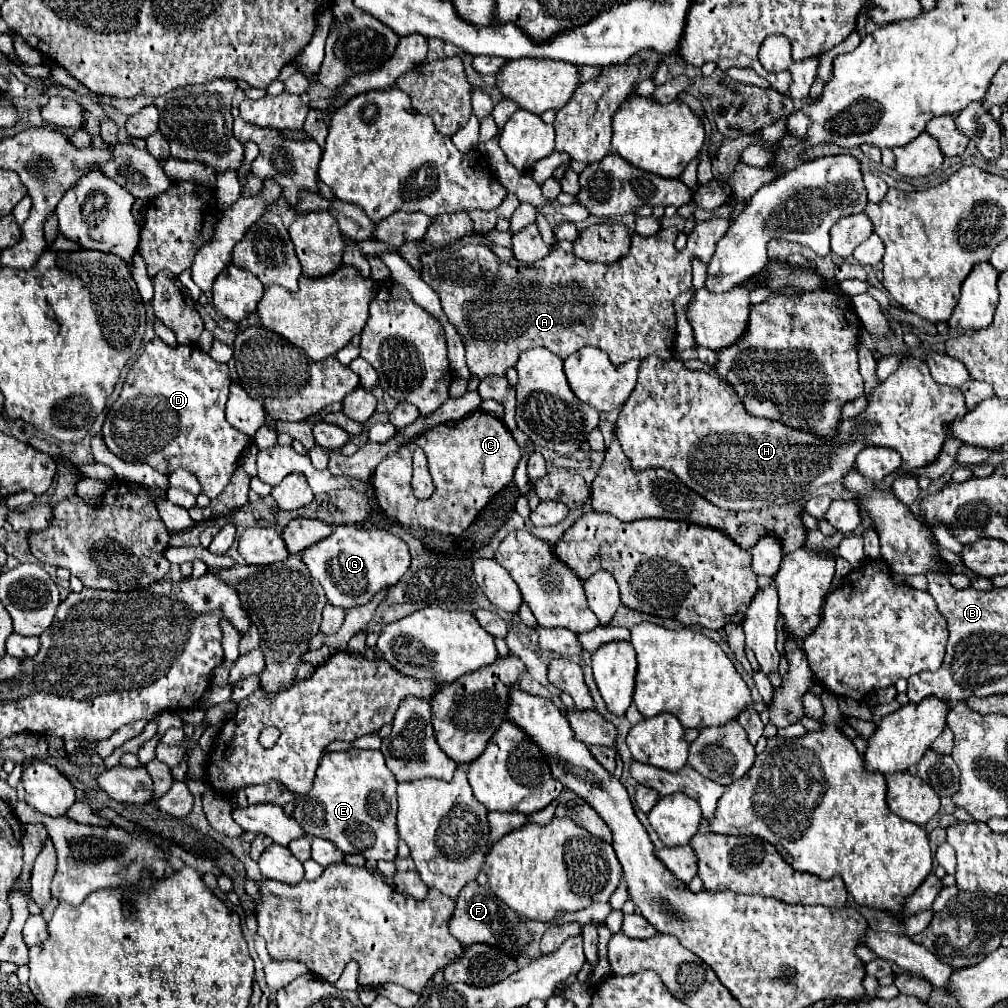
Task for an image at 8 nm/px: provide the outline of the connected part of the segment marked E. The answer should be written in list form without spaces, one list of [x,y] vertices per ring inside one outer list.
[[[357,750],[325,752],[315,774],[315,784],[305,798],[295,804],[293,818],[303,826],[309,836],[319,836],[333,842],[345,854],[361,854],[369,862],[393,860],[397,856],[397,780],[385,764],[381,750]]]

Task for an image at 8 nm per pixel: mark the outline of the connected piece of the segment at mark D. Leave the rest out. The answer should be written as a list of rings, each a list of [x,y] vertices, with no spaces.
[[[153,338],[151,342],[145,344],[141,356],[137,358],[137,362],[135,362],[135,364],[131,366],[131,370],[127,372],[123,390],[121,390],[119,398],[113,402],[111,410],[107,412],[107,418],[105,418],[105,424],[103,424],[103,440],[105,440],[107,448],[109,448],[117,458],[121,458],[121,460],[125,460],[125,462],[149,464],[149,466],[153,466],[153,468],[155,468],[157,472],[161,472],[161,474],[171,474],[171,472],[177,470],[177,468],[187,468],[187,470],[191,470],[195,476],[199,476],[199,482],[201,482],[201,486],[203,486],[203,492],[205,492],[209,498],[215,498],[215,496],[227,486],[231,474],[235,472],[235,468],[237,468],[237,464],[239,464],[241,450],[245,450],[247,444],[251,442],[251,440],[239,440],[241,434],[239,434],[233,426],[229,426],[229,422],[225,420],[225,402],[227,402],[227,394],[229,394],[229,384],[231,384],[231,378],[229,378],[229,368],[227,368],[227,364],[215,362],[215,360],[209,358],[201,348],[197,348],[197,346],[185,346],[185,344],[177,344],[175,348],[171,348],[171,346],[167,346],[161,338]]]

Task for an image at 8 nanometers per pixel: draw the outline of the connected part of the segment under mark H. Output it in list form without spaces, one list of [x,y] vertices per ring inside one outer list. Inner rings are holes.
[[[909,354],[903,356],[903,362],[895,374],[871,390],[867,396],[867,410],[863,410],[863,414],[841,420],[833,436],[819,438],[817,434],[783,426],[783,422],[771,422],[769,418],[747,414],[741,398],[727,382],[723,382],[723,378],[701,370],[687,370],[683,362],[675,358],[663,360],[647,356],[639,366],[635,390],[621,406],[621,414],[617,418],[617,436],[633,470],[665,468],[723,510],[761,510],[771,504],[805,502],[805,498],[811,496],[819,486],[841,480],[843,474],[853,468],[855,456],[867,446],[897,450],[903,458],[905,470],[927,466],[937,458],[947,438],[947,422],[959,418],[963,412],[967,412],[967,408],[961,390],[939,386],[931,378],[927,364]]]

